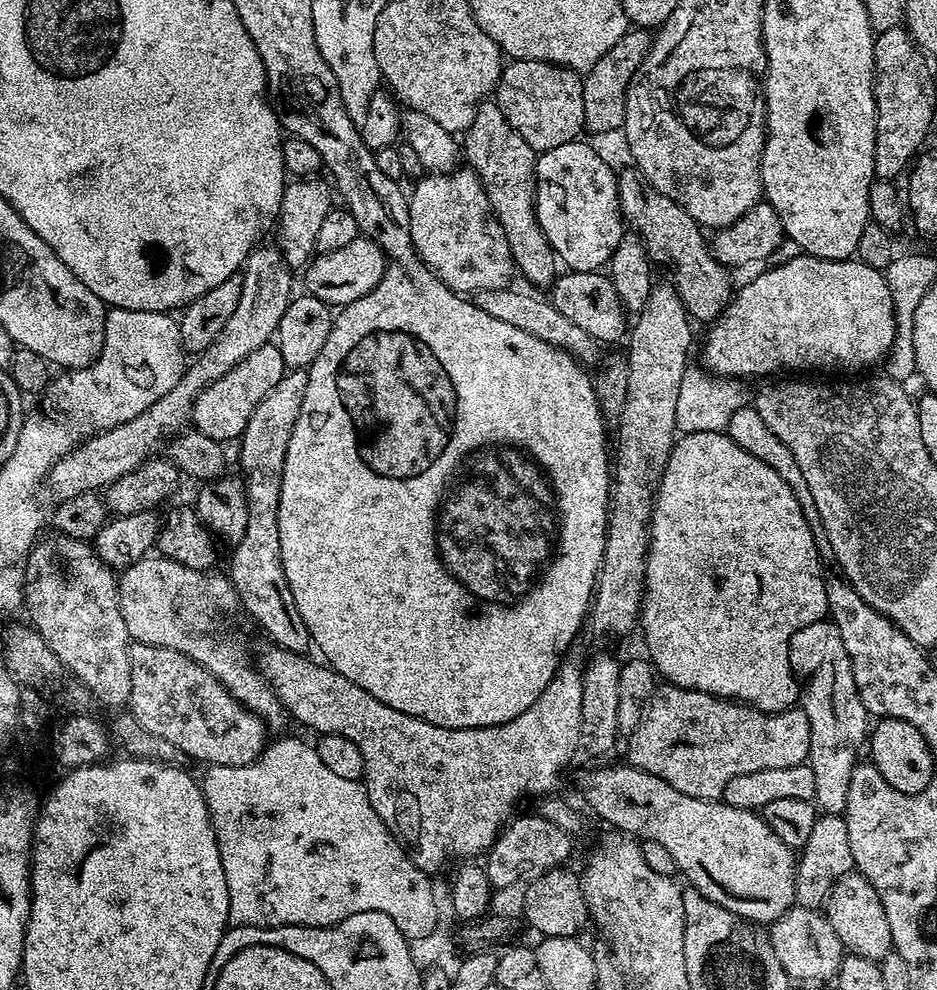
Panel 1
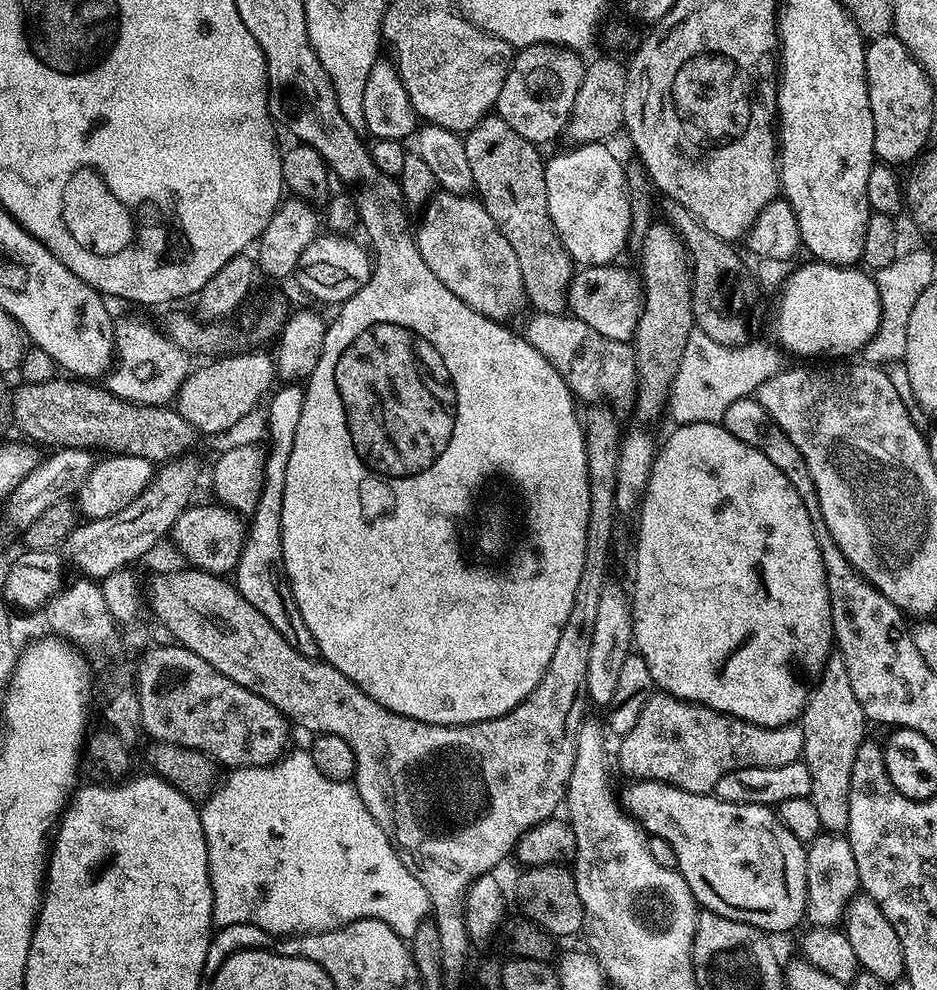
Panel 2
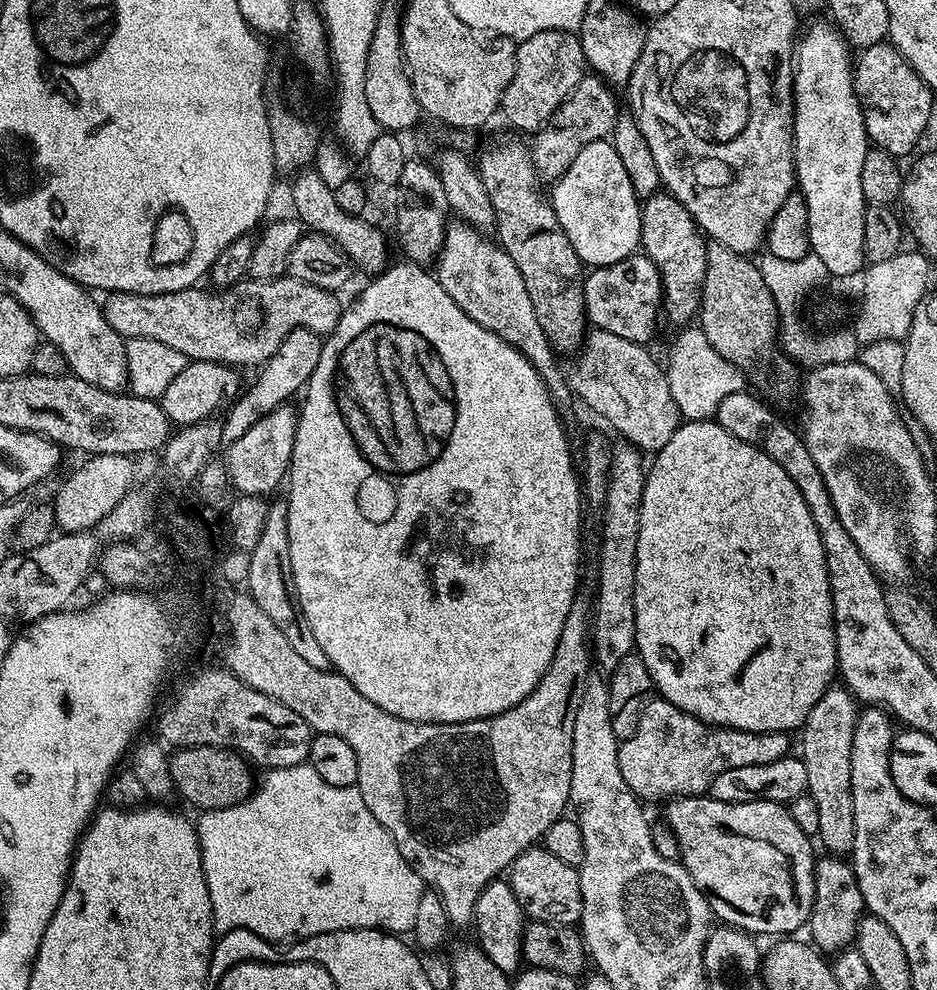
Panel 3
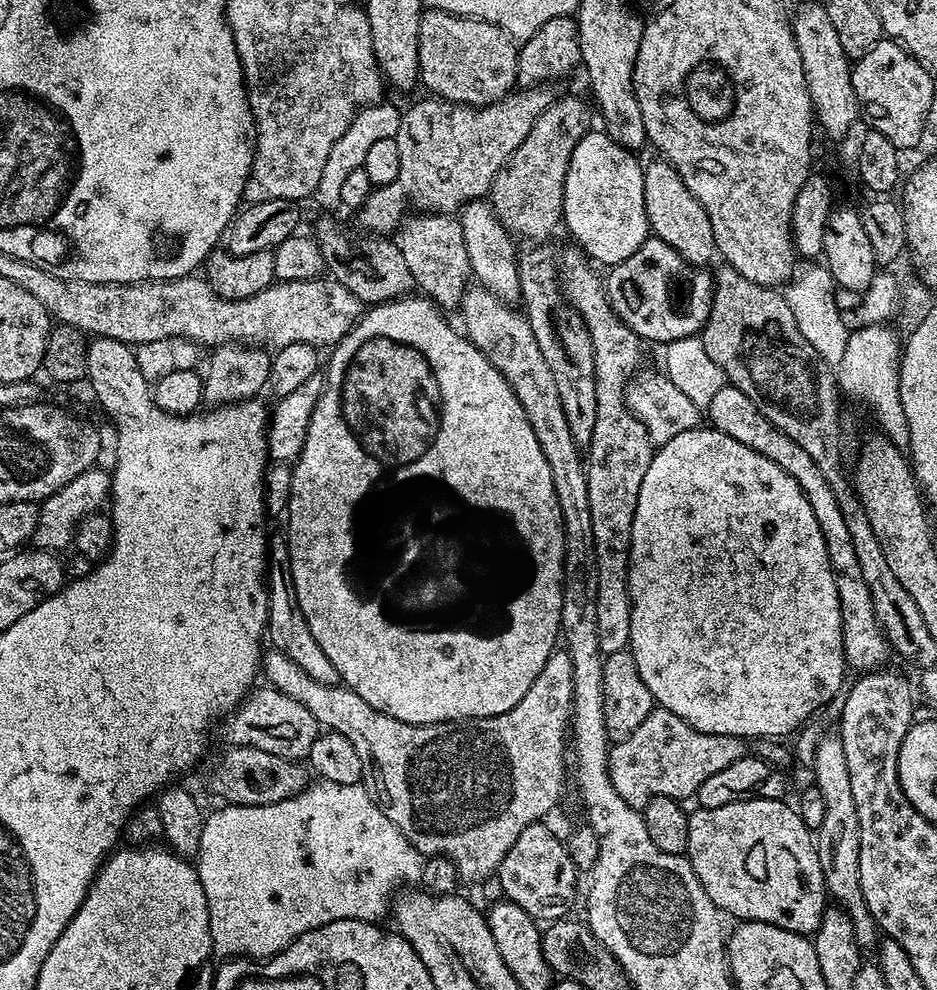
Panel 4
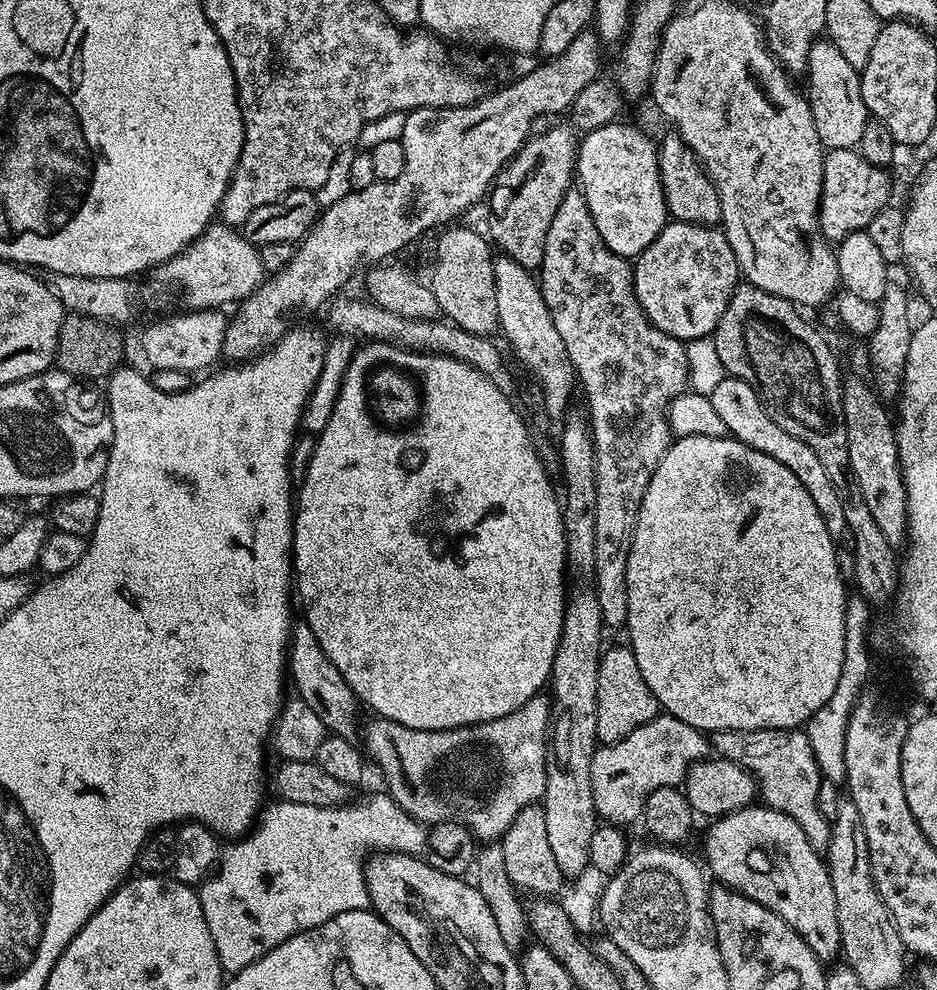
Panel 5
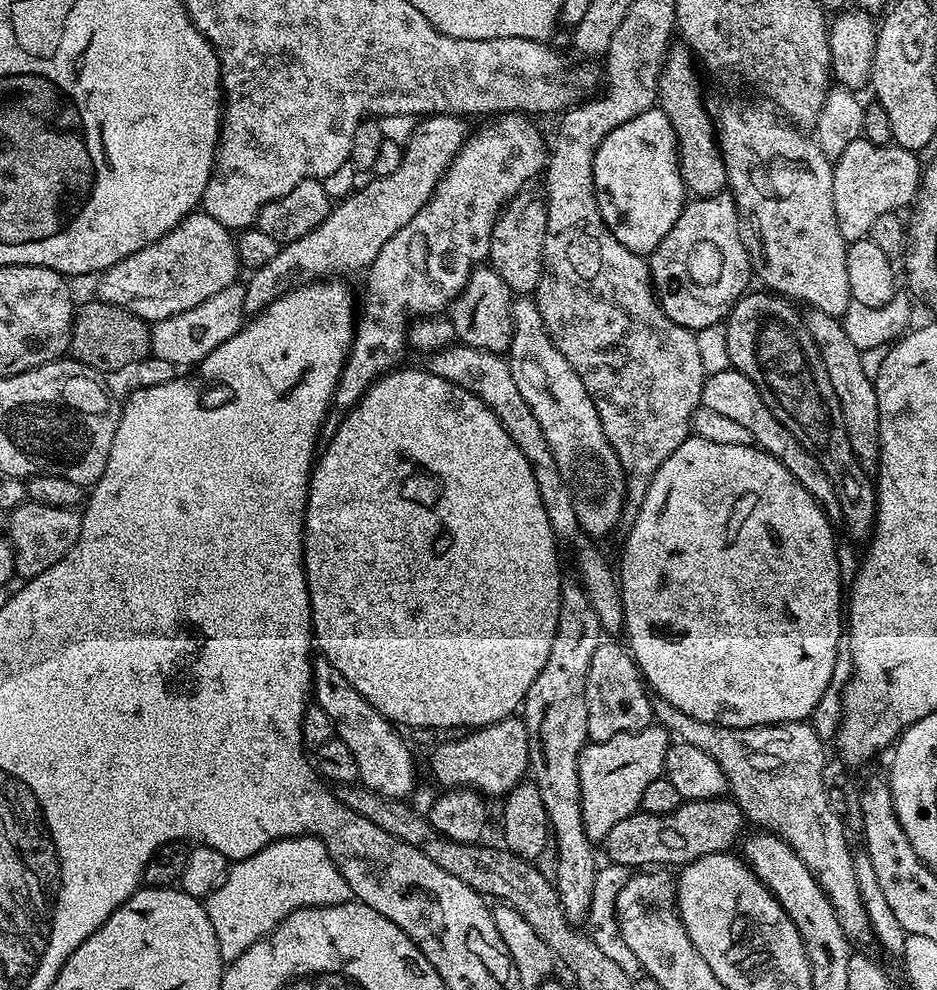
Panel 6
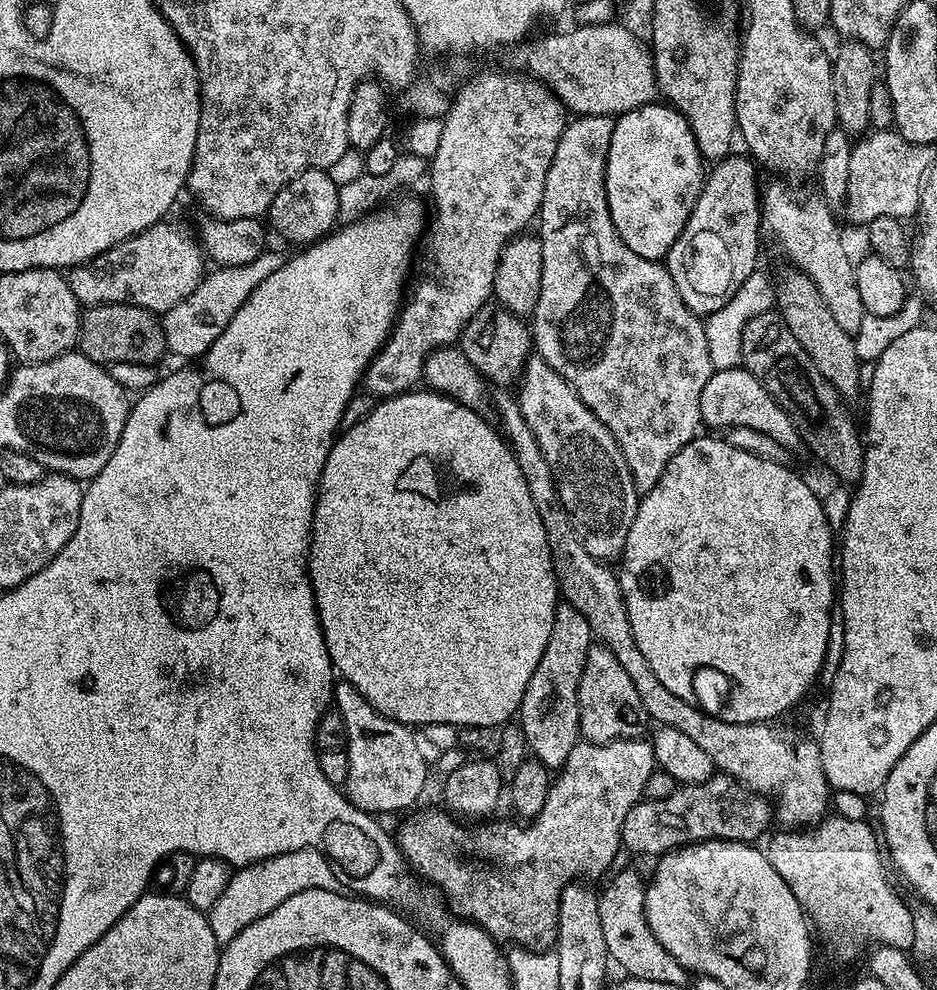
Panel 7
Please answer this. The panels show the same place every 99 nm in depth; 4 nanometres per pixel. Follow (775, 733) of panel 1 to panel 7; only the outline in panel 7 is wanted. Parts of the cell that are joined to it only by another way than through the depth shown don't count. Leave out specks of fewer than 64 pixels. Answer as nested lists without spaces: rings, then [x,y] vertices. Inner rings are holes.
[[[647,739],[611,740],[605,744],[578,742],[549,783],[546,806],[542,806],[540,813],[527,822],[511,824],[508,820],[496,819],[480,822],[471,836],[460,825],[463,823],[459,819],[432,806],[427,810],[418,810],[422,812],[413,811],[413,816],[401,826],[400,833],[395,833],[394,839],[409,869],[421,881],[439,890],[447,907],[455,915],[456,912],[460,915],[457,917],[489,932],[497,942],[509,940],[508,944],[517,948],[543,952],[551,949],[556,942],[562,890],[581,877],[593,882],[615,862],[616,855],[622,852],[622,822],[626,822],[626,814],[630,814],[633,806],[640,803],[646,782],[655,771],[654,750]],[[471,852],[492,864],[475,864],[467,860],[464,856]]]

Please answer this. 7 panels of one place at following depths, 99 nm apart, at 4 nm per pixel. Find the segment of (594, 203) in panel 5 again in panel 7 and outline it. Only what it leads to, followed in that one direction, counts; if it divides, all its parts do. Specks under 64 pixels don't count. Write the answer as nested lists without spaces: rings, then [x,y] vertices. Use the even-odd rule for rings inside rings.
[[[664,102],[643,104],[616,120],[604,171],[606,198],[610,218],[634,254],[657,262],[667,257],[694,210],[705,179],[706,161],[684,115],[675,108]]]

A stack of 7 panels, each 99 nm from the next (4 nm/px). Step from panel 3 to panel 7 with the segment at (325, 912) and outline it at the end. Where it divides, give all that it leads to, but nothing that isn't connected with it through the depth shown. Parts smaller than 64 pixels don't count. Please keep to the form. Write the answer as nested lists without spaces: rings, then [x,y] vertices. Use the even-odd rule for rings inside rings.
[[[313,848],[294,850],[290,854],[278,854],[269,860],[259,860],[256,864],[235,869],[226,890],[222,890],[222,898],[214,902],[206,915],[210,926],[216,928],[216,943],[223,946],[242,934],[250,922],[258,922],[258,918],[270,914],[274,906],[282,906],[286,898],[294,898],[294,894],[302,894],[302,890],[333,890],[337,884],[338,876],[328,857]]]

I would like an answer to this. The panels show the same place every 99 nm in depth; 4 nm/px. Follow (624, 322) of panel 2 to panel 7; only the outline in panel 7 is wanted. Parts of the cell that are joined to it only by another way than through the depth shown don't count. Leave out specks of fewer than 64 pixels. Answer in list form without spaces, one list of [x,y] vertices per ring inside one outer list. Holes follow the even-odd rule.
[[[729,154],[715,165],[716,168],[707,173],[704,189],[700,197],[696,199],[694,210],[674,246],[670,246],[666,257],[666,267],[670,278],[674,278],[674,286],[678,288],[678,294],[682,302],[695,316],[706,318],[712,312],[722,310],[730,298],[750,278],[752,272],[757,271],[756,259],[760,256],[760,232],[762,233],[762,221],[760,218],[761,185],[756,185],[756,168],[747,155],[736,156]]]

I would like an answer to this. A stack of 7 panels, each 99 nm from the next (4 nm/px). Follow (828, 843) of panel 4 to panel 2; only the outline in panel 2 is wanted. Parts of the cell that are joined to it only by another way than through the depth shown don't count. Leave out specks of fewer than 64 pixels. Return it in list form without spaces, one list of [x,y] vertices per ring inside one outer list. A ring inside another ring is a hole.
[[[839,654],[829,655],[821,668],[824,669],[816,685],[807,693],[804,711],[798,721],[804,729],[802,763],[810,770],[810,799],[817,810],[821,829],[840,832],[847,829],[850,822],[850,774],[855,755],[866,743],[866,717],[862,706],[858,706],[858,698],[854,698],[844,659]]]

